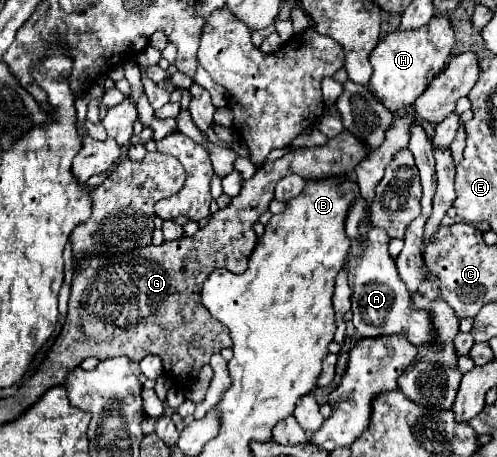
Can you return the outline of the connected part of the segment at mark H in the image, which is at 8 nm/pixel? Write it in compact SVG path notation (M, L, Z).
M434 16L426 26L412 32L392 32L378 42L370 54L374 74L370 88L384 108L392 114L408 108L430 86L434 76L444 68L446 58L454 46L454 30L446 16Z

